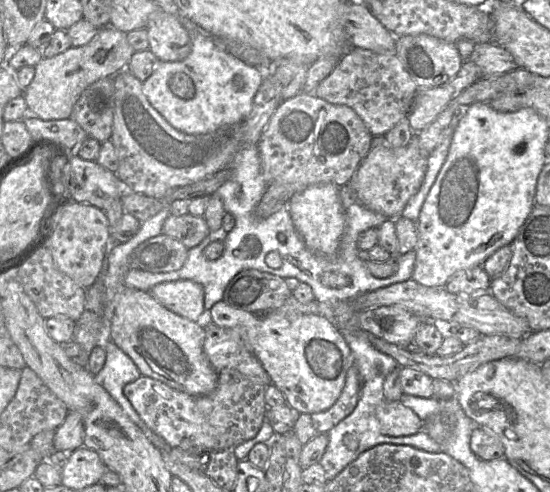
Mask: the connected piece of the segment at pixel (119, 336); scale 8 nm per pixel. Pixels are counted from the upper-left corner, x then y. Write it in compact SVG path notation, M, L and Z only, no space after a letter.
M123 286L112 300L111 340L133 360L141 375L194 397L211 394L218 381L218 372L203 351L204 339L201 322L175 314L149 291Z

